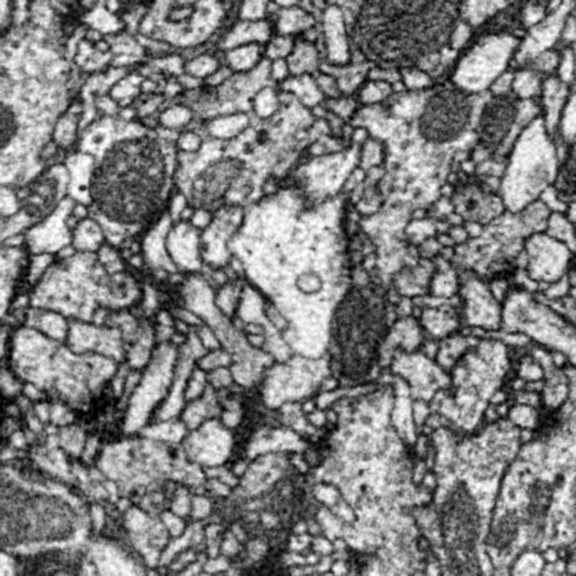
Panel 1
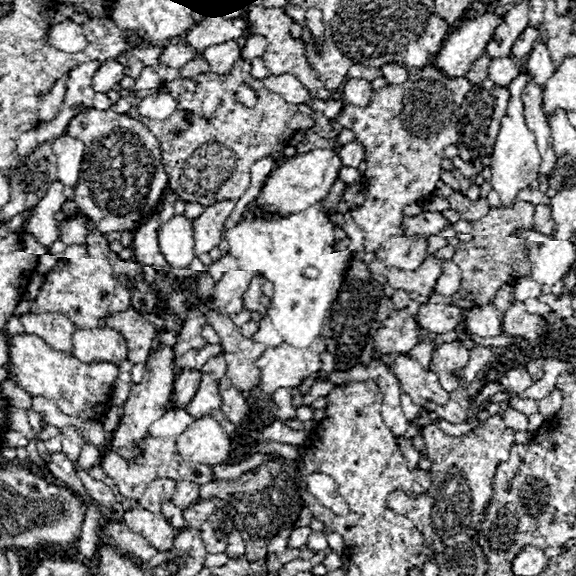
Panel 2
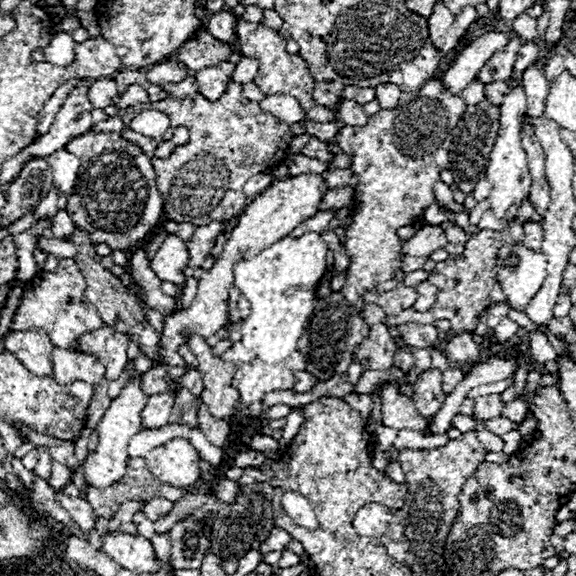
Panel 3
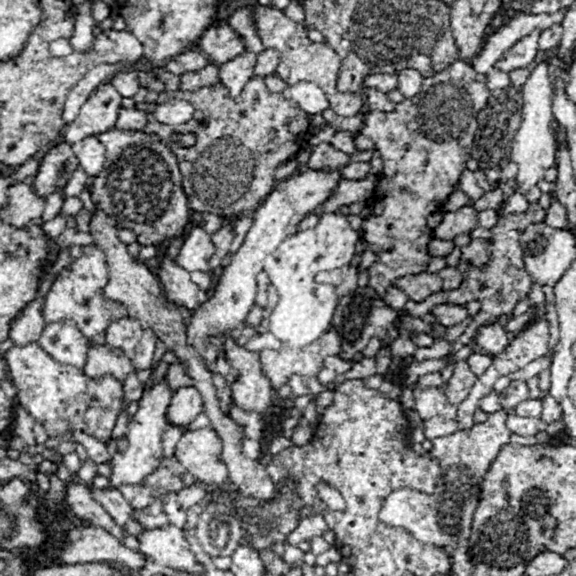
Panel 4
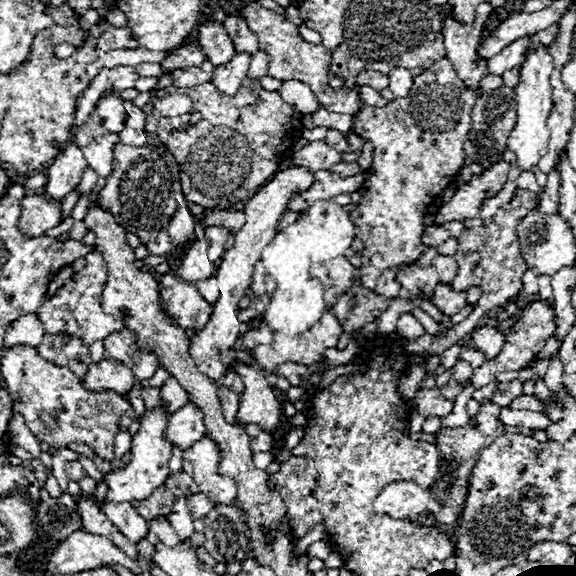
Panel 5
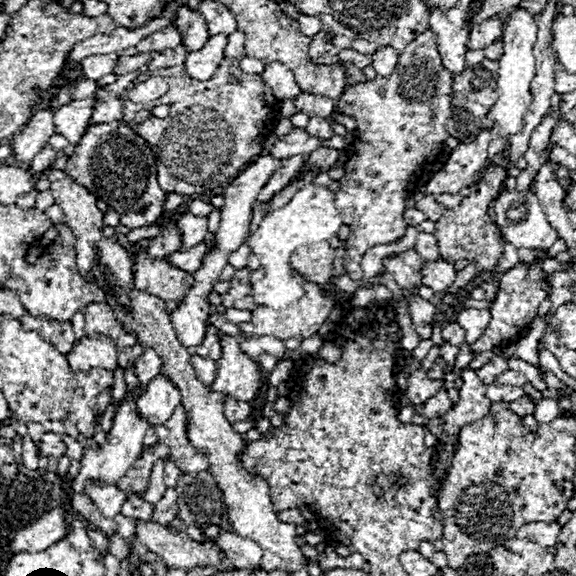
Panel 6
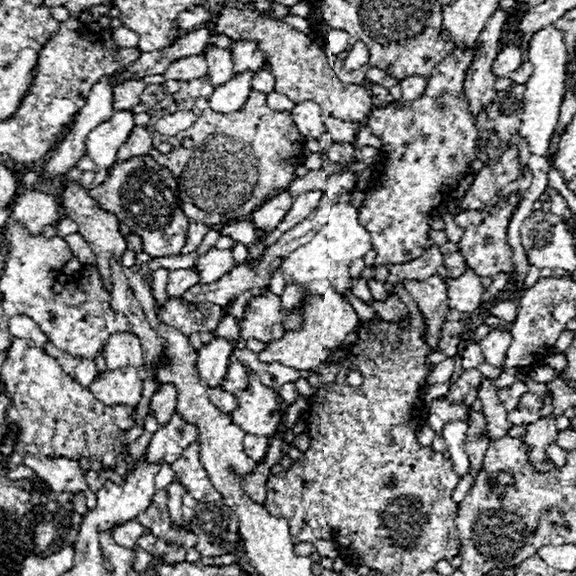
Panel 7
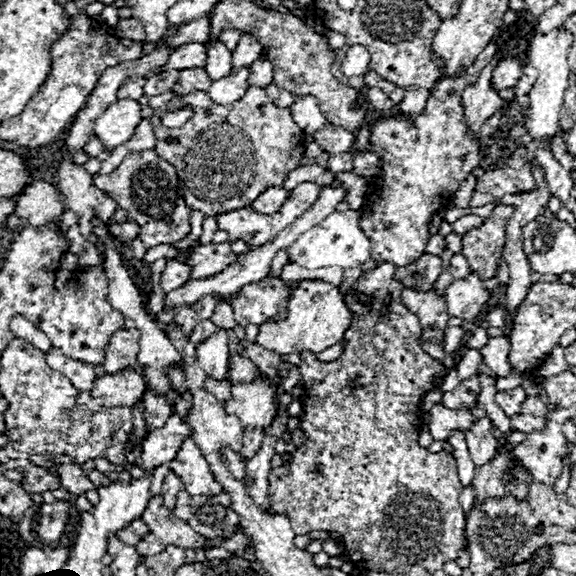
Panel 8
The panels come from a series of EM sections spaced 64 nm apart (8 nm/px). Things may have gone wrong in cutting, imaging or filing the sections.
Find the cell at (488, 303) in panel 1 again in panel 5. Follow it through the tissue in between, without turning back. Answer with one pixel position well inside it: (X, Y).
(487, 339)

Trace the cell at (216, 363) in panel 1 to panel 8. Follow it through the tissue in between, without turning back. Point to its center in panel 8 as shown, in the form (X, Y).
(157, 410)

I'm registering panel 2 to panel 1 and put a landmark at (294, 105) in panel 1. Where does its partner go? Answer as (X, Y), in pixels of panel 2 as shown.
(278, 100)

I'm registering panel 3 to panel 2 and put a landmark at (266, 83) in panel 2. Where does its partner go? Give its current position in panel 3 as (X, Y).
(260, 101)

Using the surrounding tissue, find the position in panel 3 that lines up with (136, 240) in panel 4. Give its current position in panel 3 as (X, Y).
(110, 250)

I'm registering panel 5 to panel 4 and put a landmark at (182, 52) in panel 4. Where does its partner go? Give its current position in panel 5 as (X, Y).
(179, 47)

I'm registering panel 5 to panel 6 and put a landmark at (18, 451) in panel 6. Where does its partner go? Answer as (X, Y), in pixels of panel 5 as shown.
(39, 478)

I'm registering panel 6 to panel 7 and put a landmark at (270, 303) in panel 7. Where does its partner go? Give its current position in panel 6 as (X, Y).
(248, 271)

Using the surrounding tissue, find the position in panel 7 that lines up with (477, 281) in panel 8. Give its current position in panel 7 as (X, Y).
(479, 276)

